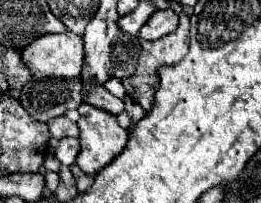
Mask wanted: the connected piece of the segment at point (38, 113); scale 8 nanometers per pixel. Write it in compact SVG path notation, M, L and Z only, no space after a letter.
M47 34L37 38L23 50L23 62L31 70L31 80L23 86L19 94L21 106L39 122L49 122L51 118L63 116L67 110L79 108L83 104L81 86L81 64L83 64L83 42L77 34Z

